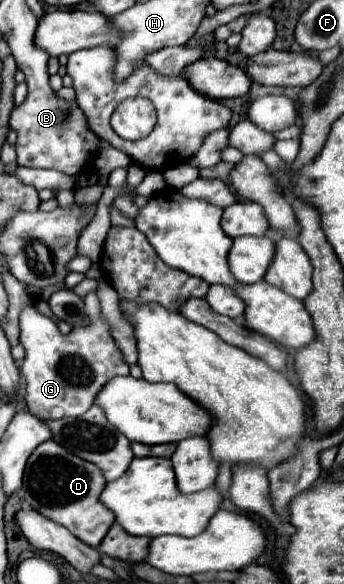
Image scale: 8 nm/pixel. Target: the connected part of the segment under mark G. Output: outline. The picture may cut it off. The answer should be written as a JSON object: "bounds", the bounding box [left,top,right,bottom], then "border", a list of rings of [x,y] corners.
{"bounds":[20,292,130,418],"border":[[[88,292],[94,300],[94,322],[88,328],[74,328],[70,334],[62,334],[56,322],[38,312],[36,300],[30,298],[20,310],[20,344],[26,350],[22,362],[22,374],[26,378],[26,404],[36,418],[68,418],[82,416],[96,400],[98,392],[116,376],[128,376],[130,368],[110,336],[110,326],[100,318],[100,300],[96,292]]]}

